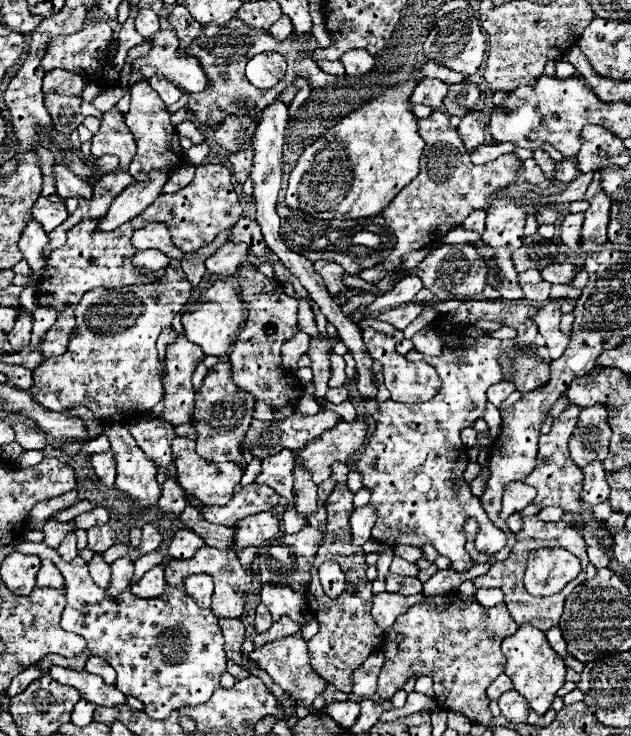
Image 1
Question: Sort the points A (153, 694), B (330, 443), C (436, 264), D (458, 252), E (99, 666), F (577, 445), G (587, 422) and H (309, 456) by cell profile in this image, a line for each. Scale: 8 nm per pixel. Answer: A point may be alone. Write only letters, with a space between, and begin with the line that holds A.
A
B H
C D
E
F G

